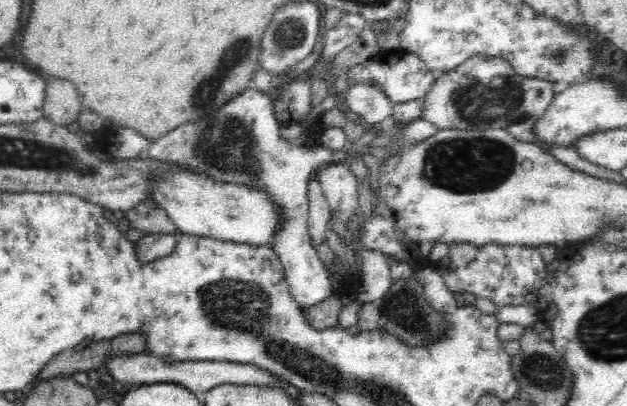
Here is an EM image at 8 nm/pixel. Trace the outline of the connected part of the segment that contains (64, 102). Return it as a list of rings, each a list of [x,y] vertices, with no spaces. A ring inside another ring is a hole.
[[[49,77],[45,79],[45,119],[63,128],[77,123],[83,108],[73,84],[69,80],[53,80]]]

